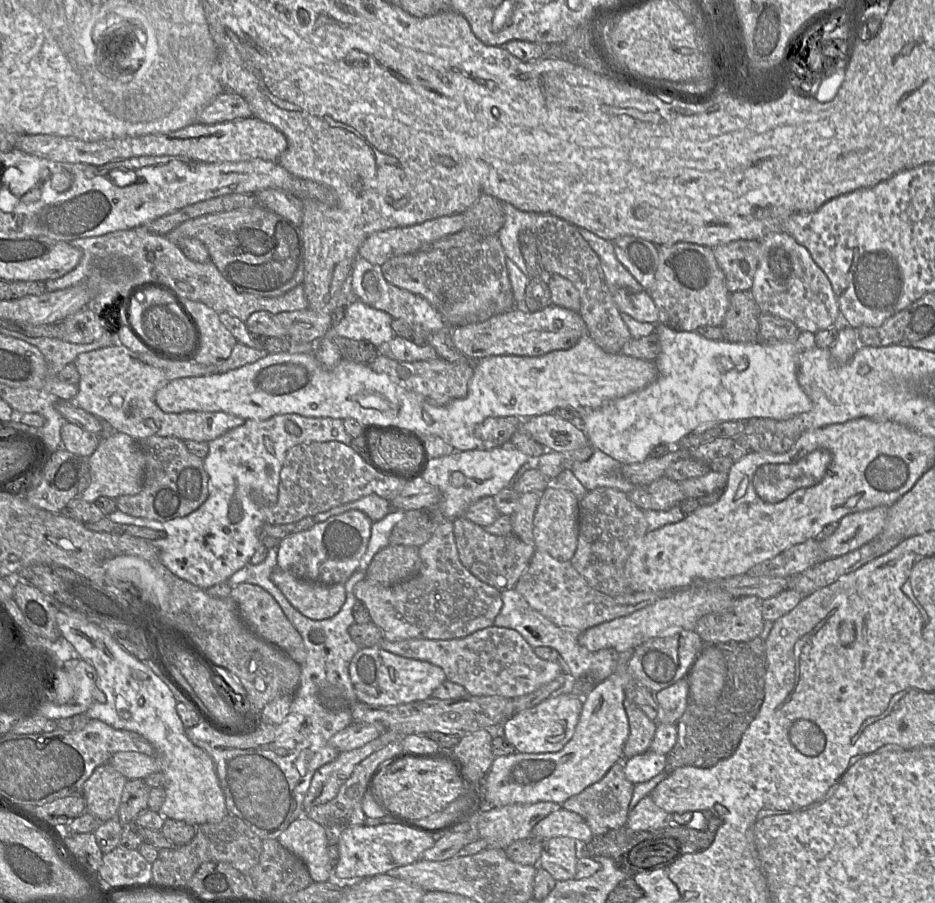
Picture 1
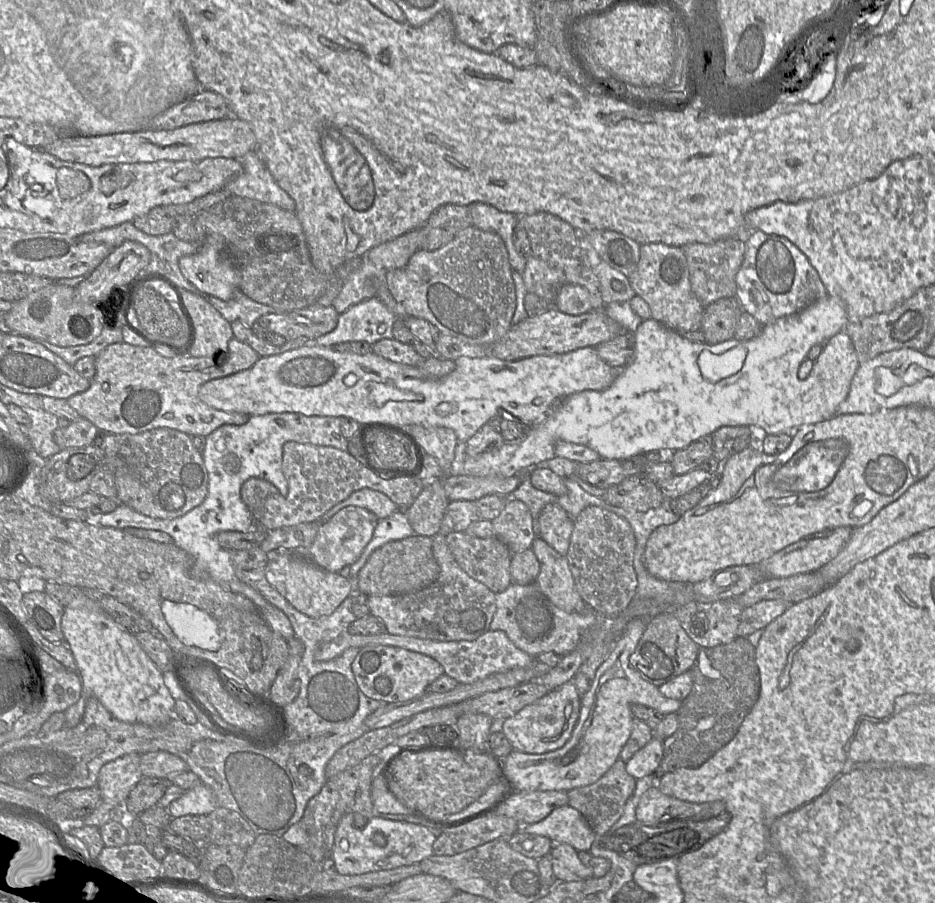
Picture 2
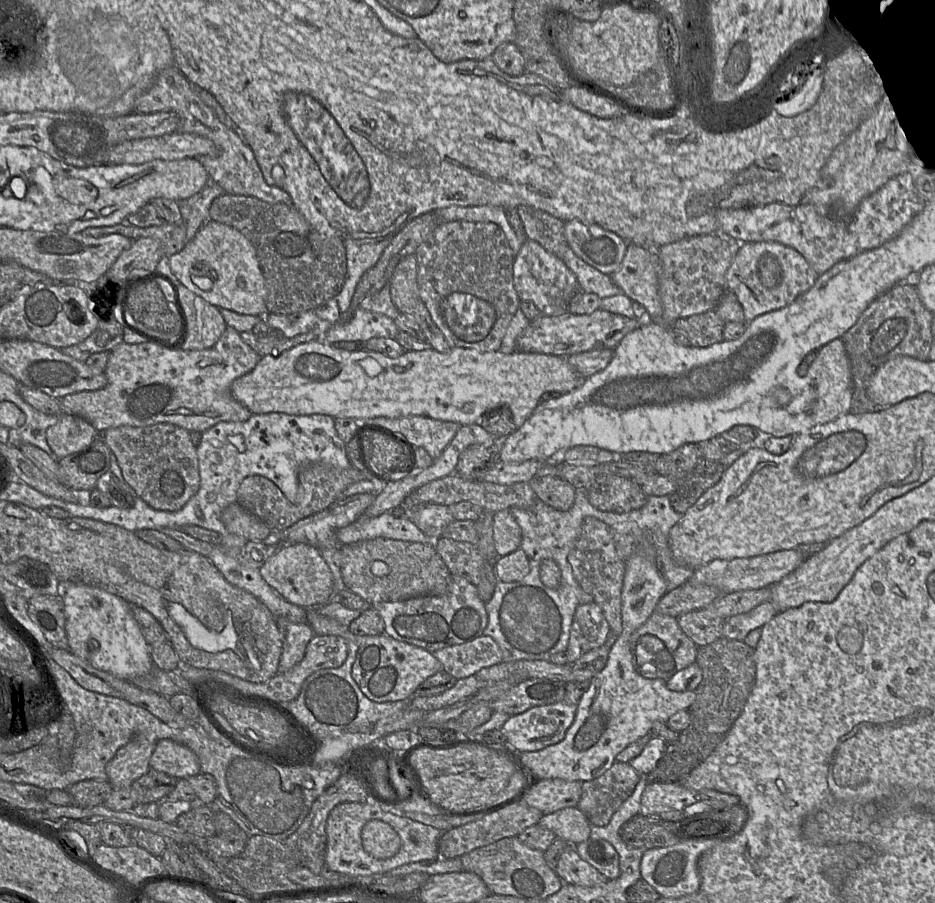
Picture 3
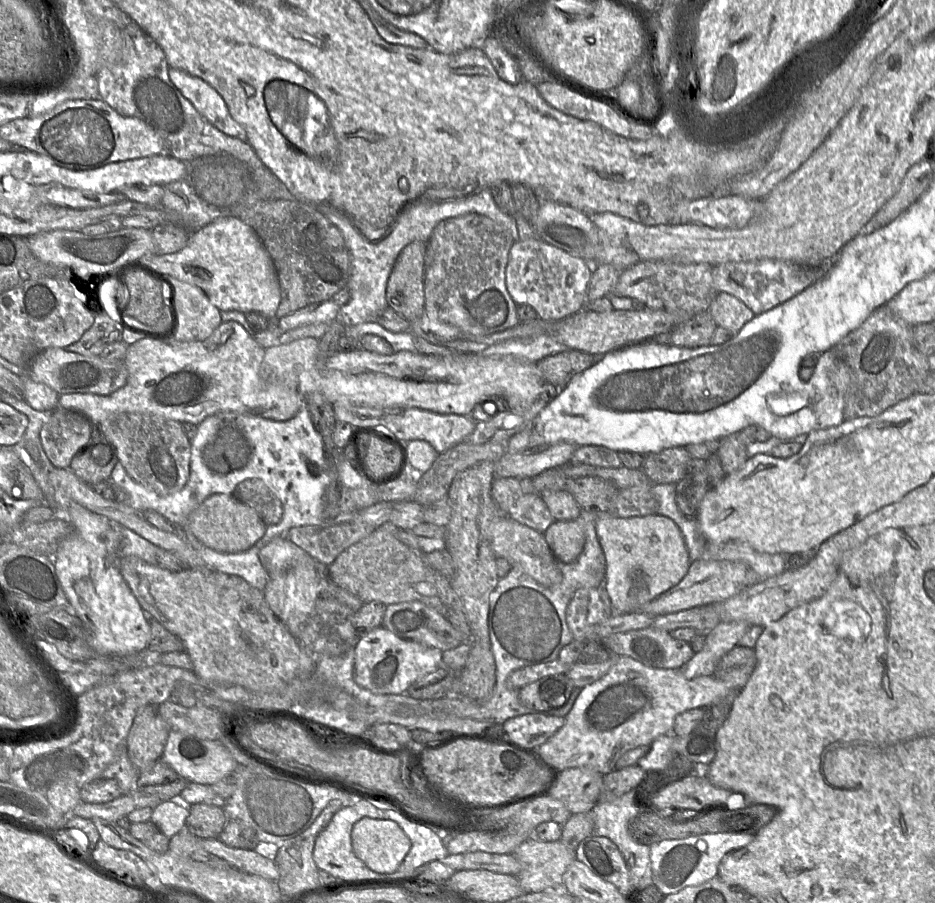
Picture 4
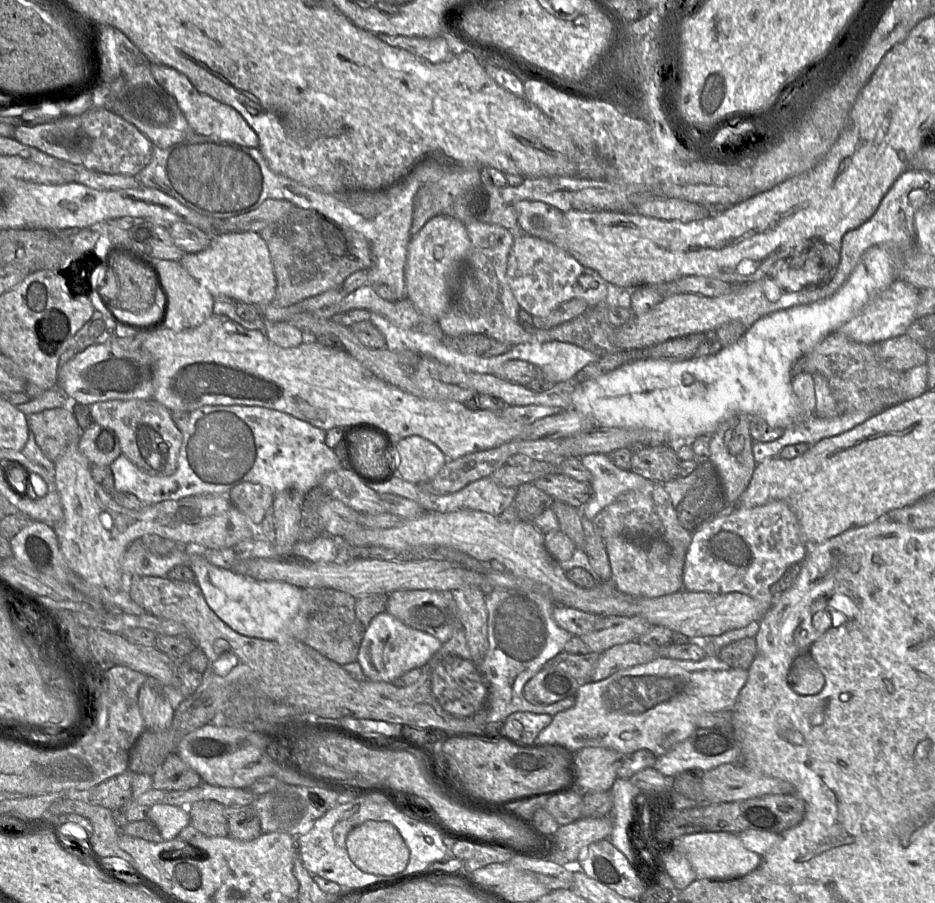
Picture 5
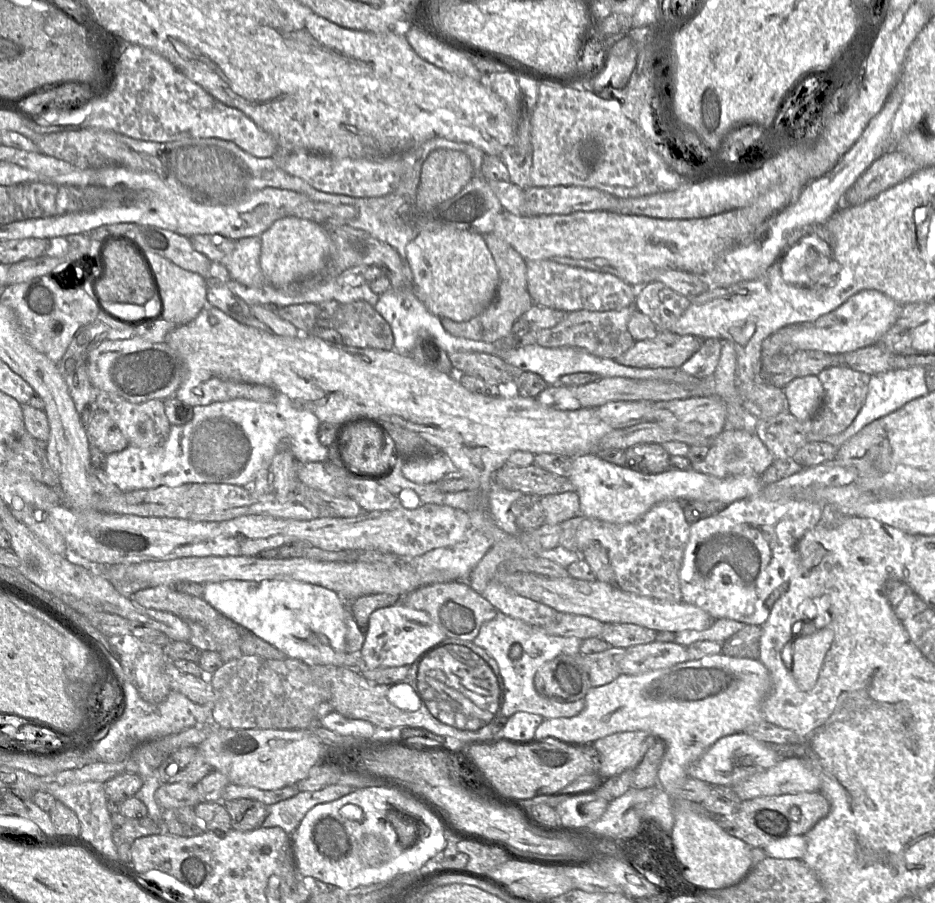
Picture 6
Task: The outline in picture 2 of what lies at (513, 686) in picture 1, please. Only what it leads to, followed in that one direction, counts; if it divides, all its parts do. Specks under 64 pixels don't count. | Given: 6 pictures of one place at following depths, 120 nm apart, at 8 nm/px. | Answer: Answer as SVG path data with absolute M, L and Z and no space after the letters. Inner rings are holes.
M489 630L477 639L470 641L436 641L391 635L387 632L377 635L354 635L347 632L331 641L322 643L315 652L315 659L320 662L329 661L340 656L348 648L362 648L369 645L394 646L429 656L440 663L446 675L455 679L460 684L470 684L495 672L526 666L534 659L526 652L517 648L506 633L500 630Z

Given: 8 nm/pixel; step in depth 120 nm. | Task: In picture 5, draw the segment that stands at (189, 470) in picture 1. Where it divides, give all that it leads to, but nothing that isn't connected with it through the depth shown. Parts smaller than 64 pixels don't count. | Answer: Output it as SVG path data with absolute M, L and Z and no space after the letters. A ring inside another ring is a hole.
M152 398L109 400L90 405L90 412L94 422L116 433L121 453L138 468L157 477L167 477L176 471L183 436L166 406Z

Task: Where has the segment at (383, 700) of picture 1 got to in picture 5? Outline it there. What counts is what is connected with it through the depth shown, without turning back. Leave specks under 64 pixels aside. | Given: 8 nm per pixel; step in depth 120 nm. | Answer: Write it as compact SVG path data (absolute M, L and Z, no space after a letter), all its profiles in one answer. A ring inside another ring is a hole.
M388 612L377 614L362 636L357 655L366 679L375 682L392 683L405 672L422 667L441 648L435 637L406 626Z

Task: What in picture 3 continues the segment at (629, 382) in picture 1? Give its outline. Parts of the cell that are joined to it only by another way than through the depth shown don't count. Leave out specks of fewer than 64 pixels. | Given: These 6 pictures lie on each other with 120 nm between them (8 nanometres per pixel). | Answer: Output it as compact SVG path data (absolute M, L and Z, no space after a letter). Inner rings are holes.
M314 340L299 344L278 356L262 356L252 371L233 381L231 392L252 414L323 414L334 419L350 418L360 423L375 417L423 416L463 426L479 423L486 412L507 406L512 412L515 426L519 429L542 402L543 397L573 391L581 386L584 379L569 363L567 356L518 350L481 352L471 348L451 348L445 353L432 349L404 351L401 356L390 358L379 352L366 349L352 352L322 340Z

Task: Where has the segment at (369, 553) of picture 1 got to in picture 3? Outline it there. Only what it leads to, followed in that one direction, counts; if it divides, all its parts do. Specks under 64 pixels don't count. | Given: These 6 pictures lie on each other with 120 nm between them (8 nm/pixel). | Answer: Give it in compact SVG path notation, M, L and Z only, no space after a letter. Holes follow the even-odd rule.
M390 511L377 517L362 514L337 532L338 545L349 545L375 538L435 544L435 539L422 532L411 519L395 517Z

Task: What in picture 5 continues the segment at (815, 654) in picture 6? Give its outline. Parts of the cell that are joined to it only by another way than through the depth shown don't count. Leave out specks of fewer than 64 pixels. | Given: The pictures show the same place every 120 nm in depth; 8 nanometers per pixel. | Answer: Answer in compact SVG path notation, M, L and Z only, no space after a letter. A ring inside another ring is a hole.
M809 653L795 659L790 670L789 683L800 695L814 695L822 690L824 676Z

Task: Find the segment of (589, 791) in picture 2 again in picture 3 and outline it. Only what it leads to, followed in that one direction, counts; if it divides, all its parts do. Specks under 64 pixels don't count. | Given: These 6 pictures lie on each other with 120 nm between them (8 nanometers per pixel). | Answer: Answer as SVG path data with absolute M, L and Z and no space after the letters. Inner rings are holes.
M615 761L600 777L582 782L577 807L591 825L605 827L633 793L639 780L640 775L629 763Z

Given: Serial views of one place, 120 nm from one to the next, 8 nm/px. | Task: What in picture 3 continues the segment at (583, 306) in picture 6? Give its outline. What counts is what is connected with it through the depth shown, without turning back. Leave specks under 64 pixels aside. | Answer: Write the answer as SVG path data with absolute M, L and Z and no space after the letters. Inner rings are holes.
M528 238L514 258L513 272L514 286L520 300L533 302L544 315L565 313L571 298L580 290L577 276L566 264L538 242Z

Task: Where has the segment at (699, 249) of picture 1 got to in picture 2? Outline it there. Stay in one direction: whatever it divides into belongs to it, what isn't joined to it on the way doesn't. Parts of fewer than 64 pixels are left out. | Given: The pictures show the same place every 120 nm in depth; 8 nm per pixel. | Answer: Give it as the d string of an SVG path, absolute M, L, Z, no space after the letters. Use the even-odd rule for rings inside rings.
M663 243L641 244L637 268L628 278L636 294L650 306L652 319L676 332L700 330L705 307L692 291L682 247Z

